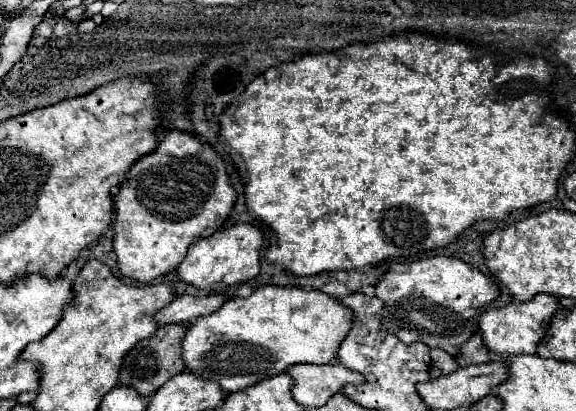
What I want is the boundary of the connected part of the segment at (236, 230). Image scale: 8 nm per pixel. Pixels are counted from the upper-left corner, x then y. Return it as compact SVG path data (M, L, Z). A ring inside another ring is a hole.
M233 224L229 228L217 230L213 236L203 238L189 246L185 260L179 266L179 278L187 284L193 284L197 288L205 290L217 290L221 280L225 278L225 286L241 284L251 278L255 278L261 270L259 264L259 250L263 244L263 234L253 224Z

